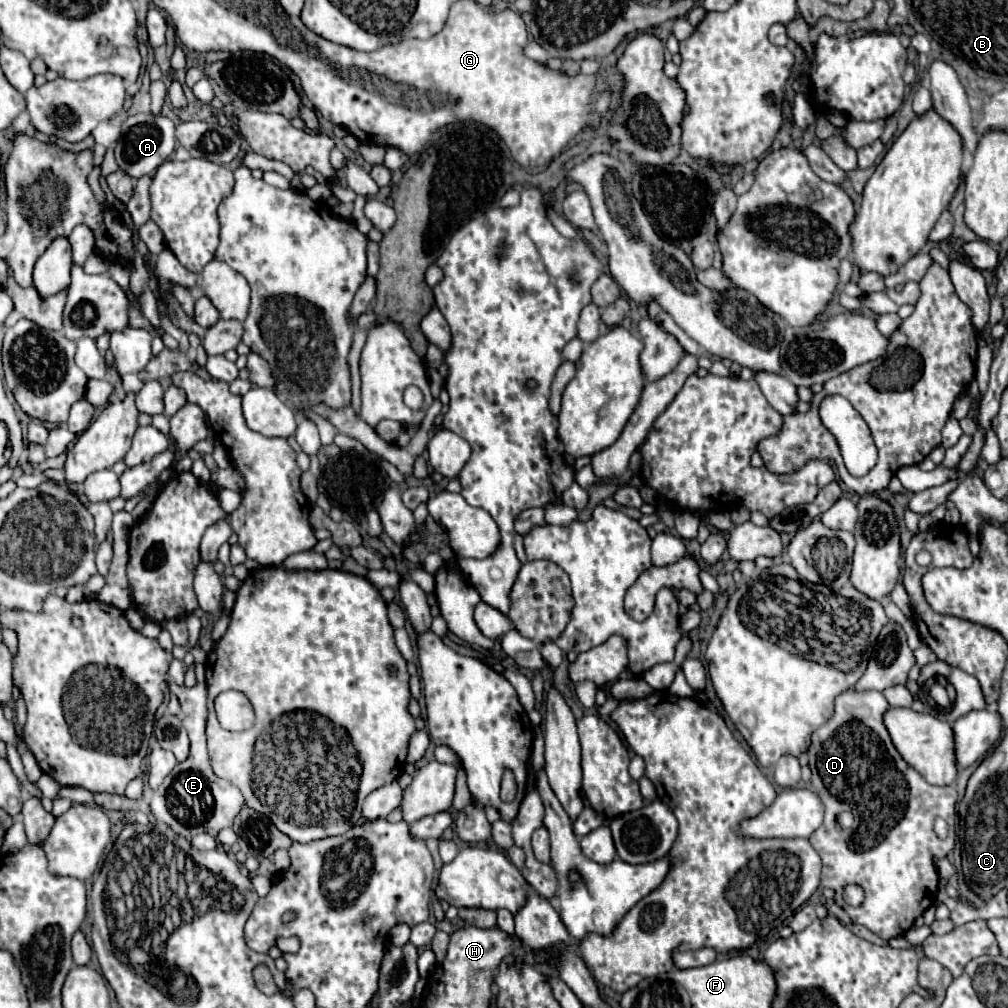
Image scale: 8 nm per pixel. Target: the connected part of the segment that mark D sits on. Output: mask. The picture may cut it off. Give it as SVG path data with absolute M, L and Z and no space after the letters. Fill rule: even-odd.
M846 689L834 699L832 719L814 733L812 745L808 749L812 789L822 799L826 817L824 823L810 835L810 843L822 857L820 883L822 887L836 891L836 905L846 909L854 923L868 927L882 939L892 939L904 935L914 925L914 919L920 917L936 899L938 871L934 857L948 855L954 849L958 793L954 787L934 787L926 783L926 779L914 771L902 759L902 755L898 755L882 723L882 711L886 711L886 707L888 701L880 691ZM936 817L946 819L950 827L946 839L938 839L932 829L932 821ZM852 883L864 889L864 903L860 907L850 907L844 901L844 887Z

